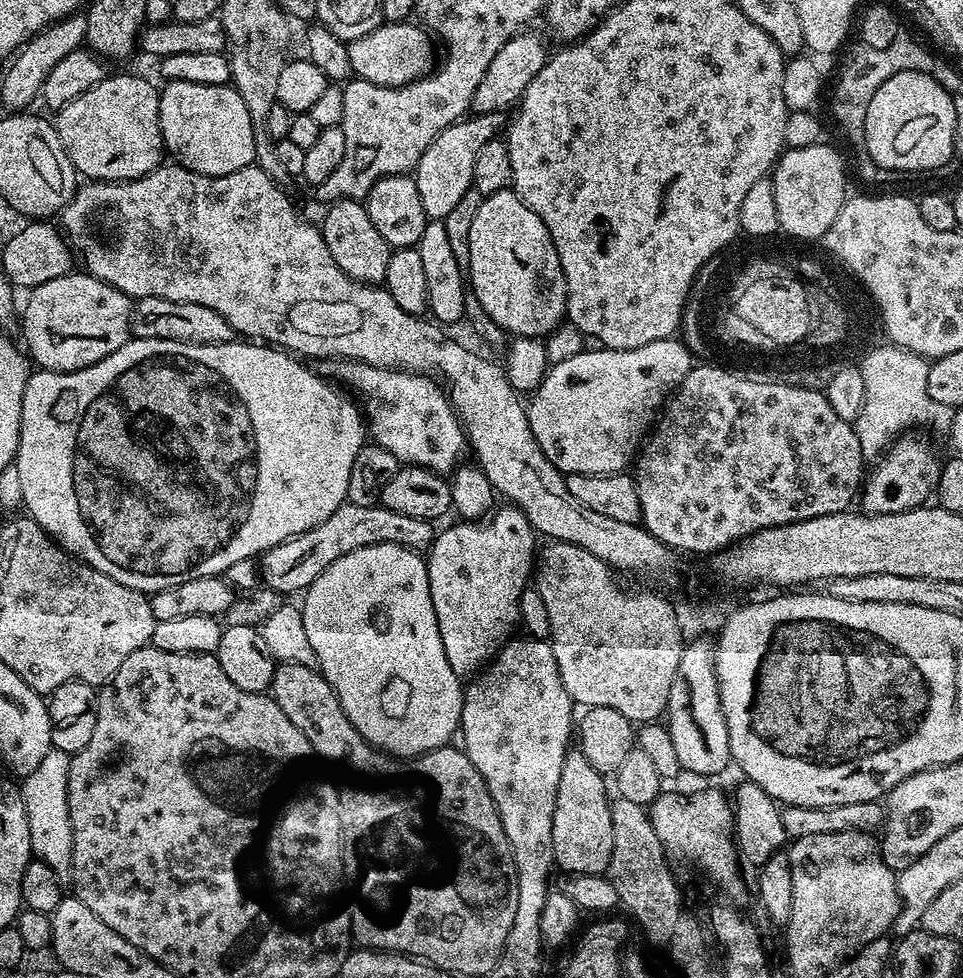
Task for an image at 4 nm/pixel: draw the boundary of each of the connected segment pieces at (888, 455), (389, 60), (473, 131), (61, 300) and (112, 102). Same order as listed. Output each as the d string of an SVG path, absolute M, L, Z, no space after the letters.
M908 432L898 436L876 462L878 464L860 492L863 511L873 515L900 514L923 507L927 499L933 497L940 479L941 463L924 441L912 435Z
M384 22L380 27L362 34L362 38L348 44L350 66L359 79L383 88L400 88L421 80L432 71L438 52L432 49L433 37L416 22Z
M503 111L472 114L461 118L456 123L446 126L426 146L422 158L416 163L414 179L417 186L418 198L421 199L422 210L428 220L445 220L454 210L454 206L469 195L474 174L473 158L486 146L486 142L497 139L496 132L505 127L506 116Z
M70 270L64 276L50 278L46 282L42 282L37 288L31 289L27 293L28 301L22 304L22 328L24 324L24 340L28 343L27 355L37 360L41 369L50 372L76 372L79 368L85 368L91 364L97 364L104 356L110 355L114 350L118 350L124 345L125 340L129 339L130 333L128 331L128 323L132 317L133 301L122 290L118 290L114 286L110 286L106 282L102 282L98 278L89 276L83 270Z
M112 76L98 81L80 96L66 102L54 116L54 127L70 162L77 173L89 181L136 180L161 167L160 155L165 155L160 133L160 93L157 85L140 76Z

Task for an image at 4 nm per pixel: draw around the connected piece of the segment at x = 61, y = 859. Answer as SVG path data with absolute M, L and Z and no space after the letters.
M49 750L36 768L23 777L24 789L18 792L28 819L33 857L58 874L67 873L72 867L72 827L68 810L69 759L69 753Z

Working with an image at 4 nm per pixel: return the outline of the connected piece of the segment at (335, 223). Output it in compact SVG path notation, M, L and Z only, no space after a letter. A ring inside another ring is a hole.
M338 200L327 205L328 213L322 223L322 235L336 265L361 284L379 285L386 274L390 249L388 243L374 230L370 214L359 200Z

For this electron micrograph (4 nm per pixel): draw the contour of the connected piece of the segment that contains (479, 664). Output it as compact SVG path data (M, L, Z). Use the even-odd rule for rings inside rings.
M511 504L504 507L506 508L500 509L496 514L494 512L492 518L480 523L455 522L435 537L426 552L430 598L434 602L442 646L446 650L448 665L461 678L479 673L509 639L508 631L511 630L512 623L517 623L520 614L520 595L532 574L536 531L519 508Z

